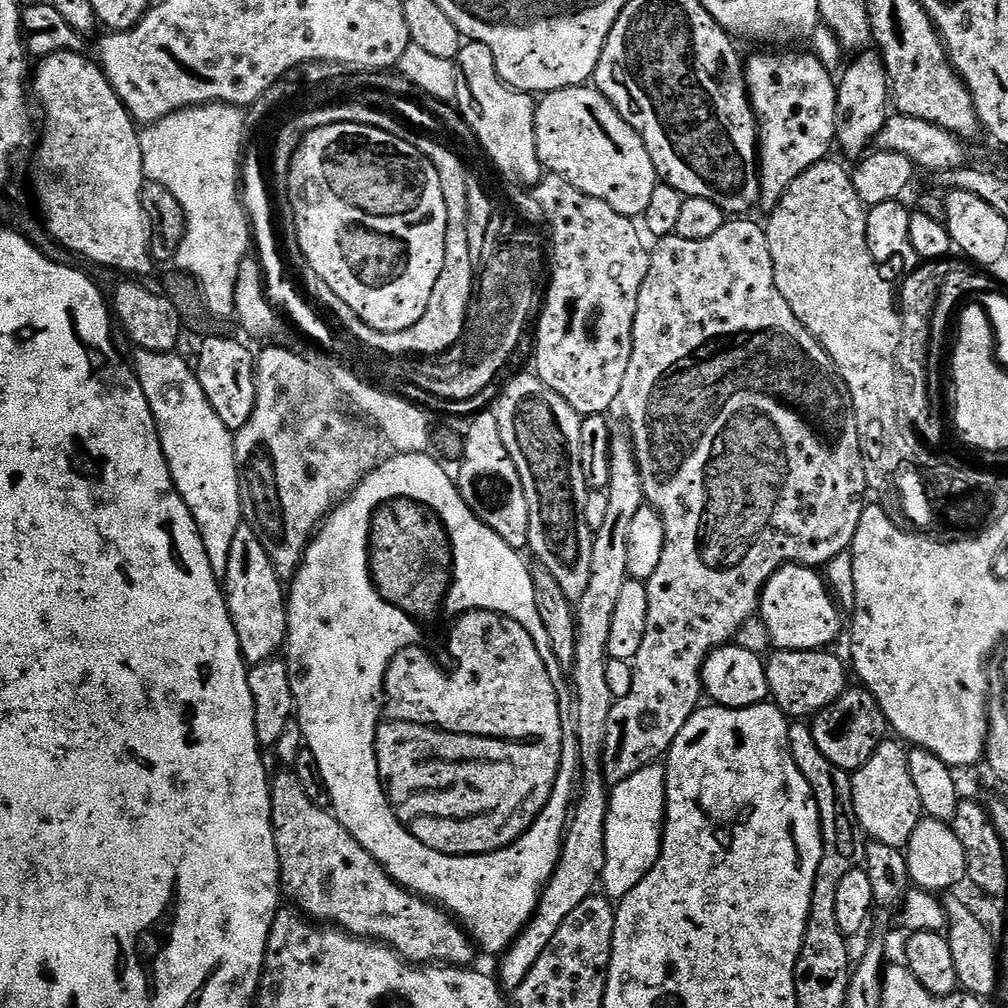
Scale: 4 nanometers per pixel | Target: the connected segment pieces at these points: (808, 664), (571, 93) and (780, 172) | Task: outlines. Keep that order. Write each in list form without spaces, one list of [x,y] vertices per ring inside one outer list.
[[[776,650],[767,657],[766,667],[771,699],[789,718],[815,717],[822,709],[829,708],[846,691],[846,685],[849,683],[848,672],[844,669],[843,662],[832,653],[832,650],[814,652]]]
[[[581,86],[579,88],[563,88],[557,92],[547,93],[538,104],[536,112],[536,134],[537,156],[543,164],[543,167],[547,169],[549,173],[566,178],[571,184],[578,186],[578,190],[582,190],[582,194],[590,194],[590,198],[598,198],[602,202],[606,202],[606,206],[614,206],[614,210],[618,210],[618,214],[622,214],[623,216],[640,218],[647,212],[650,206],[650,198],[654,198],[654,190],[658,183],[658,173],[654,162],[650,158],[650,154],[646,150],[646,146],[642,142],[640,135],[624,121],[622,114],[618,114],[616,107],[614,107],[601,92],[597,92],[595,87]]]
[[[788,50],[785,56],[752,56],[746,60],[746,79],[750,89],[752,98],[752,106],[756,109],[756,118],[758,121],[758,140],[762,145],[760,148],[760,161],[762,163],[762,204],[768,207],[768,210],[775,209],[783,199],[784,193],[792,187],[792,184],[798,179],[802,173],[810,170],[814,165],[820,163],[821,160],[829,159],[828,152],[837,143],[837,121],[840,119],[839,98],[837,96],[837,81],[832,81],[832,76],[828,73],[828,68],[816,56],[807,56],[804,52],[796,52],[800,50]]]

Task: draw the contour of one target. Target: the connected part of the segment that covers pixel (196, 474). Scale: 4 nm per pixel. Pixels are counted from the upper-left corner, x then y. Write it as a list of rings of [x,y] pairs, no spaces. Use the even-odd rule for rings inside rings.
[[[140,350],[135,354],[136,377],[142,382],[150,410],[160,425],[160,441],[172,481],[200,527],[210,566],[217,574],[227,573],[230,552],[242,527],[244,504],[246,508],[236,437],[214,412],[191,363],[187,364],[180,354],[171,352]]]

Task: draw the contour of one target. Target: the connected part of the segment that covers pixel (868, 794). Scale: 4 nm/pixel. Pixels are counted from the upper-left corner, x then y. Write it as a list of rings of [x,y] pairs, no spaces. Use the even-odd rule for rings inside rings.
[[[885,739],[876,748],[876,753],[851,773],[851,807],[856,812],[856,823],[860,825],[863,835],[901,850],[907,849],[924,812],[918,786],[914,786],[914,778],[910,774],[908,753],[909,749],[899,739]]]

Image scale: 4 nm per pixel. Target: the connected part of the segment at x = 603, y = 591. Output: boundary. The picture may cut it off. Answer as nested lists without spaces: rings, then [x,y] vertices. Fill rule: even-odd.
[[[616,428],[611,436],[611,478],[607,491],[608,518],[603,531],[595,533],[595,554],[591,564],[591,582],[586,594],[578,602],[576,610],[577,638],[574,662],[576,674],[576,727],[581,748],[578,775],[578,799],[574,805],[574,815],[567,827],[563,842],[563,852],[556,867],[554,877],[544,889],[536,914],[529,921],[516,943],[503,953],[498,980],[505,989],[521,988],[524,979],[531,974],[534,966],[552,947],[558,930],[574,915],[576,908],[597,891],[606,866],[606,824],[608,822],[608,801],[610,784],[604,770],[604,749],[608,740],[609,718],[615,697],[608,680],[607,649],[610,626],[617,609],[619,595],[628,573],[629,536],[636,514],[645,507],[644,485],[640,478],[639,464],[635,462],[635,451],[631,447],[632,433],[629,429]]]

